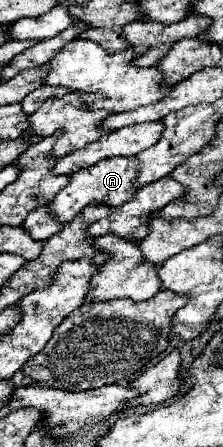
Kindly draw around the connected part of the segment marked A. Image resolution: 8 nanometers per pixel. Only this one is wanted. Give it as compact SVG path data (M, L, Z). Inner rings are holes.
M108 158L92 168L84 168L72 174L70 184L56 194L56 198L50 202L50 210L56 212L60 222L70 222L82 208L88 204L104 202L110 208L116 208L120 204L126 204L126 200L132 200L134 192L138 190L134 180L138 178L138 160L136 158Z

